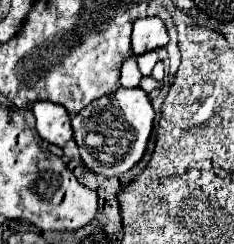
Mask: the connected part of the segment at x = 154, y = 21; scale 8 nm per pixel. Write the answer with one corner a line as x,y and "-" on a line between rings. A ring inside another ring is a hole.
140,18
134,22
134,32
132,32
132,52
144,54
156,48
166,46
168,34
164,28
164,22
160,18

